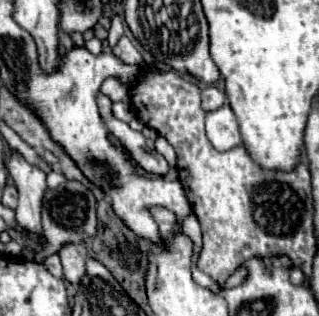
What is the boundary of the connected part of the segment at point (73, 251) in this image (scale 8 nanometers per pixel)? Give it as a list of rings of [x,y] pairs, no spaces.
[[[70,243],[70,245],[64,245],[60,251],[60,261],[62,261],[62,267],[64,267],[64,277],[78,285],[86,273],[86,259],[88,259],[88,251],[82,243]]]

